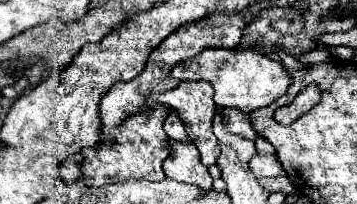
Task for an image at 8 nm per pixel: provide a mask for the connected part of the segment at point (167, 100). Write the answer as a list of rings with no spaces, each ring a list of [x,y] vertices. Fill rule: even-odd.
[[[186,81],[186,83],[180,83],[176,89],[168,91],[168,93],[160,93],[160,95],[150,95],[148,97],[148,103],[168,105],[168,107],[172,107],[178,113],[178,117],[182,119],[182,123],[186,127],[186,133],[188,133],[190,141],[196,143],[196,147],[200,151],[200,159],[202,159],[202,163],[206,167],[212,165],[212,163],[216,163],[216,157],[220,153],[218,139],[212,133],[212,119],[214,119],[214,113],[216,113],[212,95],[214,95],[214,89],[212,89],[210,83],[206,83],[206,81],[192,81],[192,83]]]

